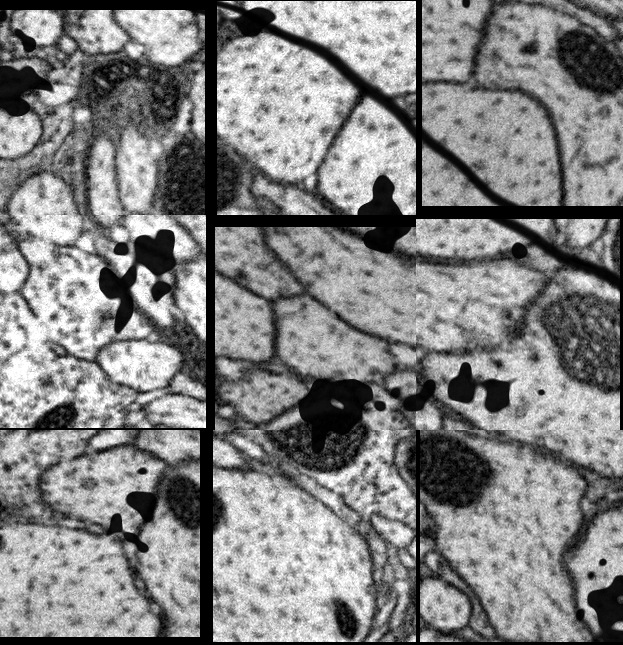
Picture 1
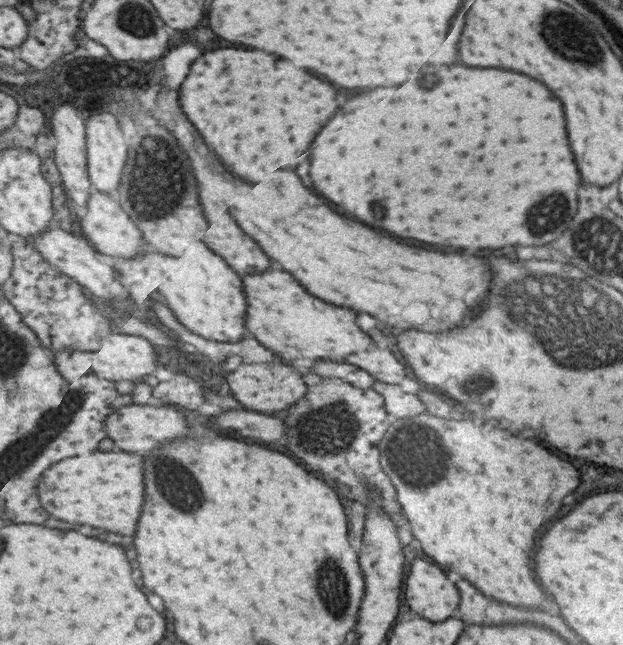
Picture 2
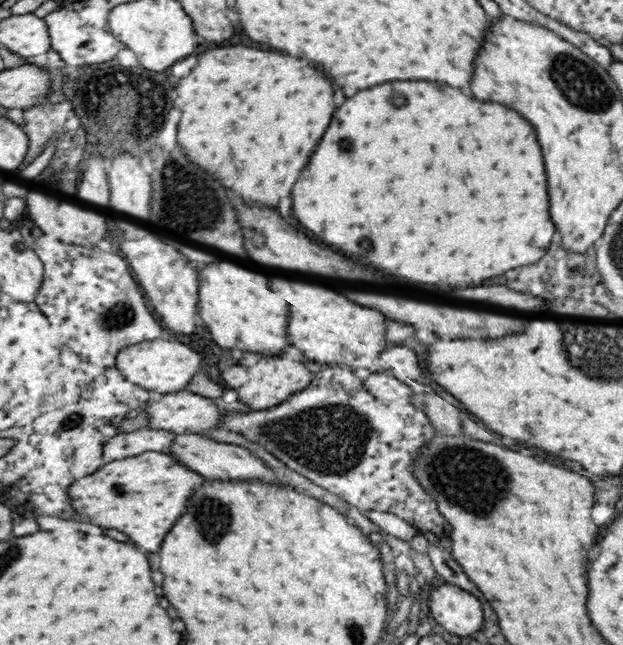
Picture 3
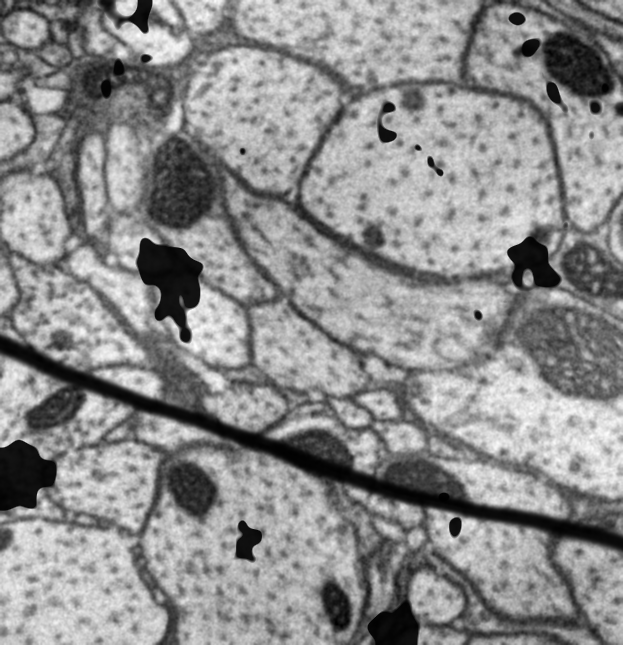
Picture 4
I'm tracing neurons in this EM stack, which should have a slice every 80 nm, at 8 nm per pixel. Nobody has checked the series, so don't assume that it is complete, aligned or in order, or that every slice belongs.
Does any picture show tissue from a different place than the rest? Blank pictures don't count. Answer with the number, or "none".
none

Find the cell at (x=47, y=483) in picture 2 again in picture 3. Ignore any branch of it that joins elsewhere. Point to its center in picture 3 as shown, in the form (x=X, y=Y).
(x=144, y=496)

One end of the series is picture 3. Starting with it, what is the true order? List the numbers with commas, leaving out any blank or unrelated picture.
3, 1, 4, 2

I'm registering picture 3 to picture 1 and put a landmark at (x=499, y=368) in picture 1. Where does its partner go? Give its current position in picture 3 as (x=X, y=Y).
(x=492, y=351)

